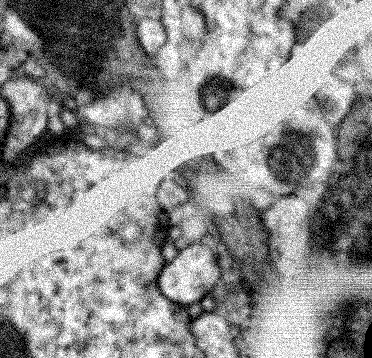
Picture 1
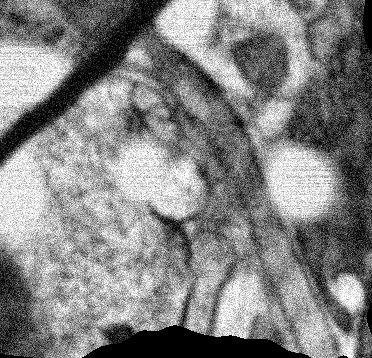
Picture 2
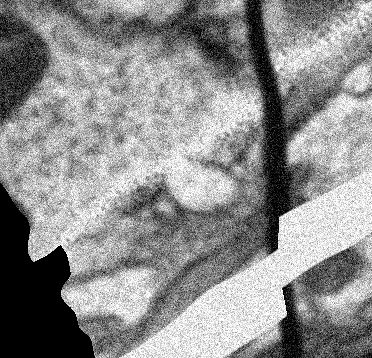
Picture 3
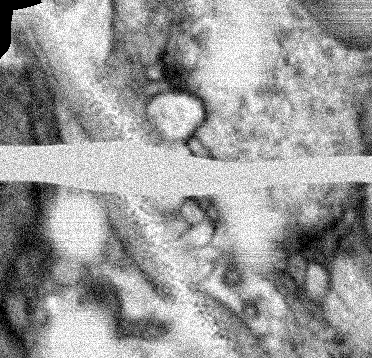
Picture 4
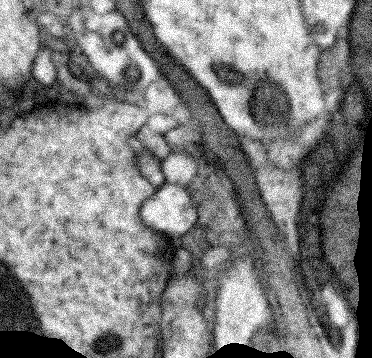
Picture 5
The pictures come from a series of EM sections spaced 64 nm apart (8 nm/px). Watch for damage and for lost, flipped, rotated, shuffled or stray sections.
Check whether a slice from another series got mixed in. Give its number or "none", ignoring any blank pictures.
none

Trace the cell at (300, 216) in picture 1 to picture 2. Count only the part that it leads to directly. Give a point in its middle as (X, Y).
(277, 115)

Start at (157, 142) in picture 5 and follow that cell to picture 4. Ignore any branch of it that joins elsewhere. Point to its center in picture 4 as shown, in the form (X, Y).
(189, 210)

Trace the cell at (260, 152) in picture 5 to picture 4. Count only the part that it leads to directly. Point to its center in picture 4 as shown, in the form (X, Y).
(113, 251)

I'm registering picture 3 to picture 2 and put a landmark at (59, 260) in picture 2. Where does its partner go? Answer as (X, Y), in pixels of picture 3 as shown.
(50, 128)

